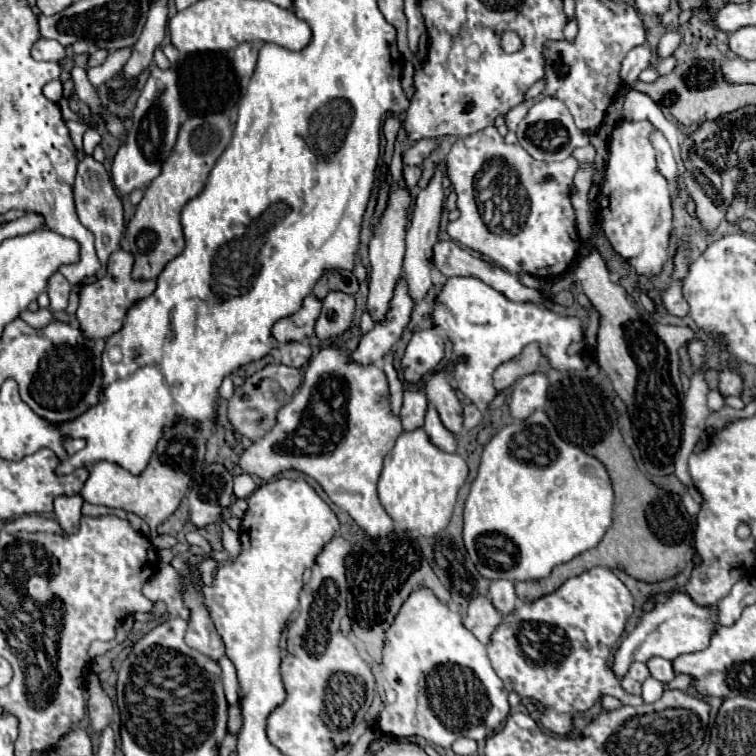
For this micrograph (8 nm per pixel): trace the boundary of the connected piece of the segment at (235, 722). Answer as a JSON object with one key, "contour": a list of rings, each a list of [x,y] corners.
{"contour":[[[239,701],[235,703],[235,705],[231,705],[229,707],[229,721],[227,721],[227,731],[231,733],[231,735],[239,735],[239,729],[241,729],[241,725],[243,725],[243,717],[241,717],[241,713],[239,713]]]}

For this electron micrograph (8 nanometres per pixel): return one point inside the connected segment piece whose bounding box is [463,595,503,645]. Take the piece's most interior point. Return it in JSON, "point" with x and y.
{"point":[482,618]}

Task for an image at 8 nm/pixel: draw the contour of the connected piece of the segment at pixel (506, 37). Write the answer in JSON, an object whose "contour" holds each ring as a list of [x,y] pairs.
{"contour":[[[503,33],[501,45],[503,45],[503,49],[505,49],[507,53],[517,53],[519,49],[523,49],[521,38],[517,37],[515,33]]]}

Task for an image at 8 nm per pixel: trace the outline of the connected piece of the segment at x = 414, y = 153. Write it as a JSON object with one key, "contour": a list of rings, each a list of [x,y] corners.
{"contour":[[[419,139],[403,151],[403,165],[421,165],[421,161],[437,147],[435,139]]]}

